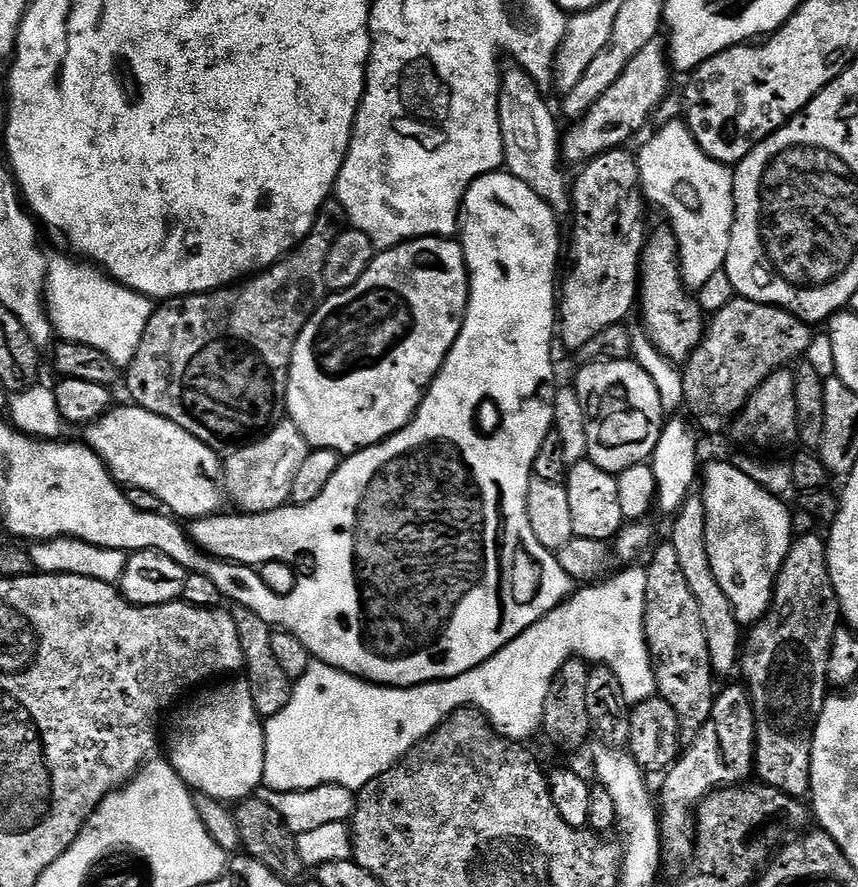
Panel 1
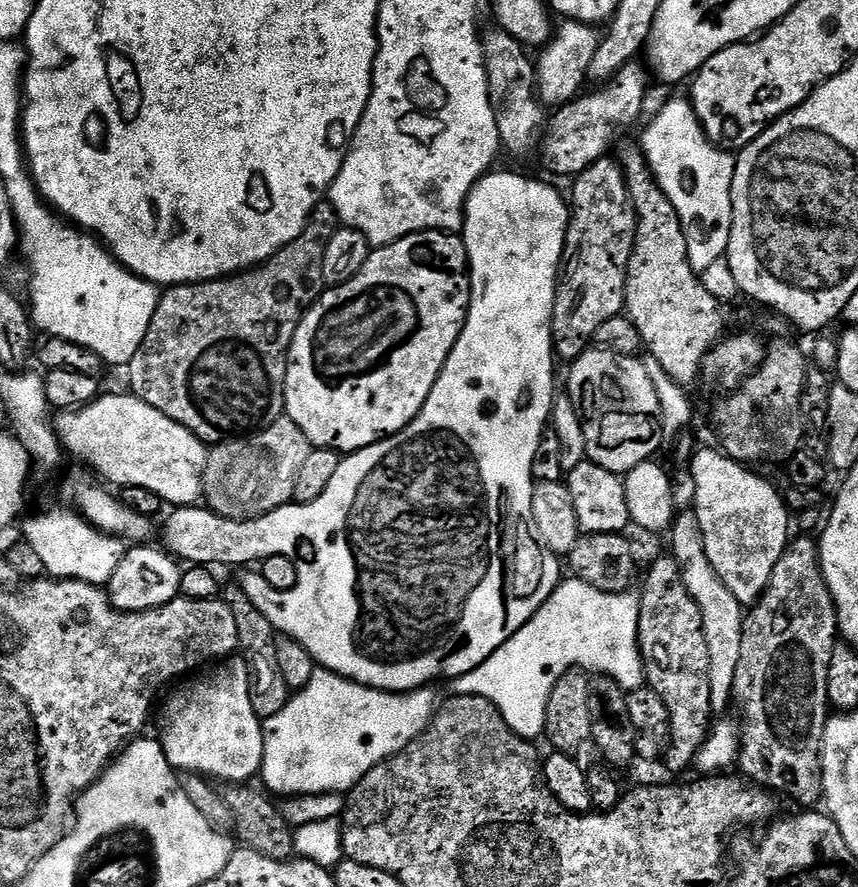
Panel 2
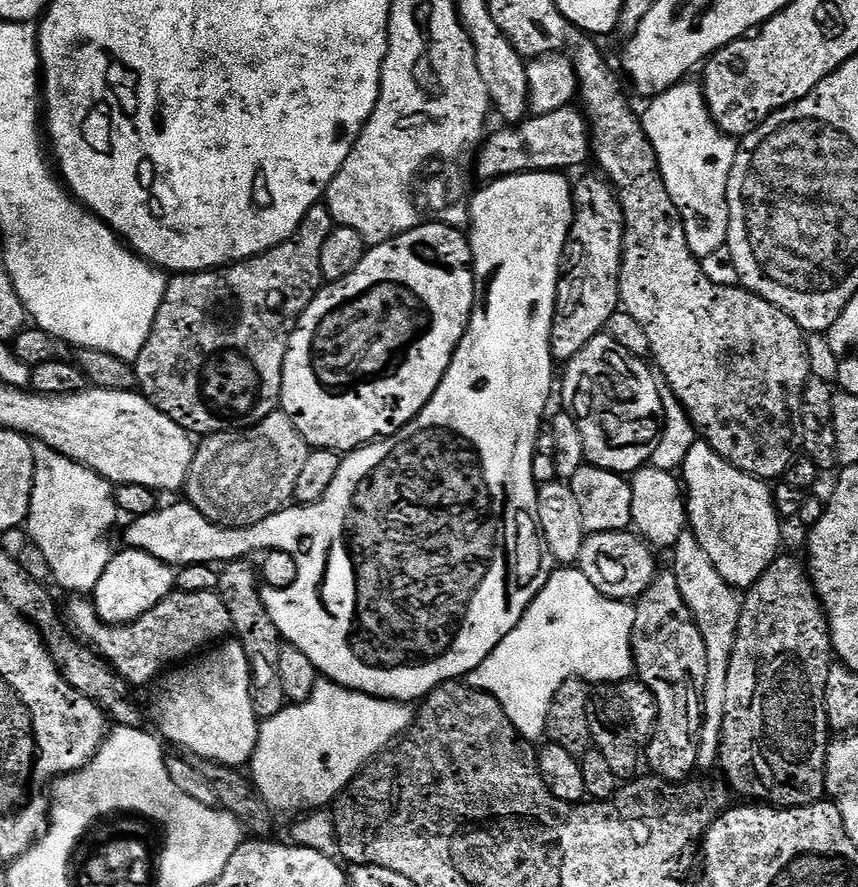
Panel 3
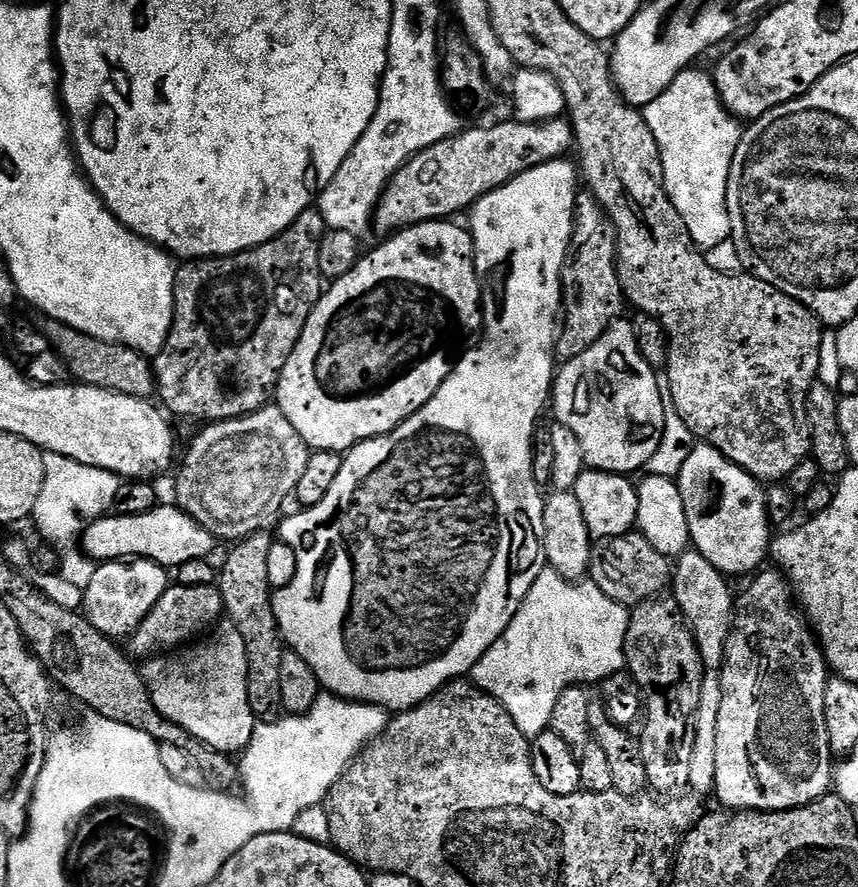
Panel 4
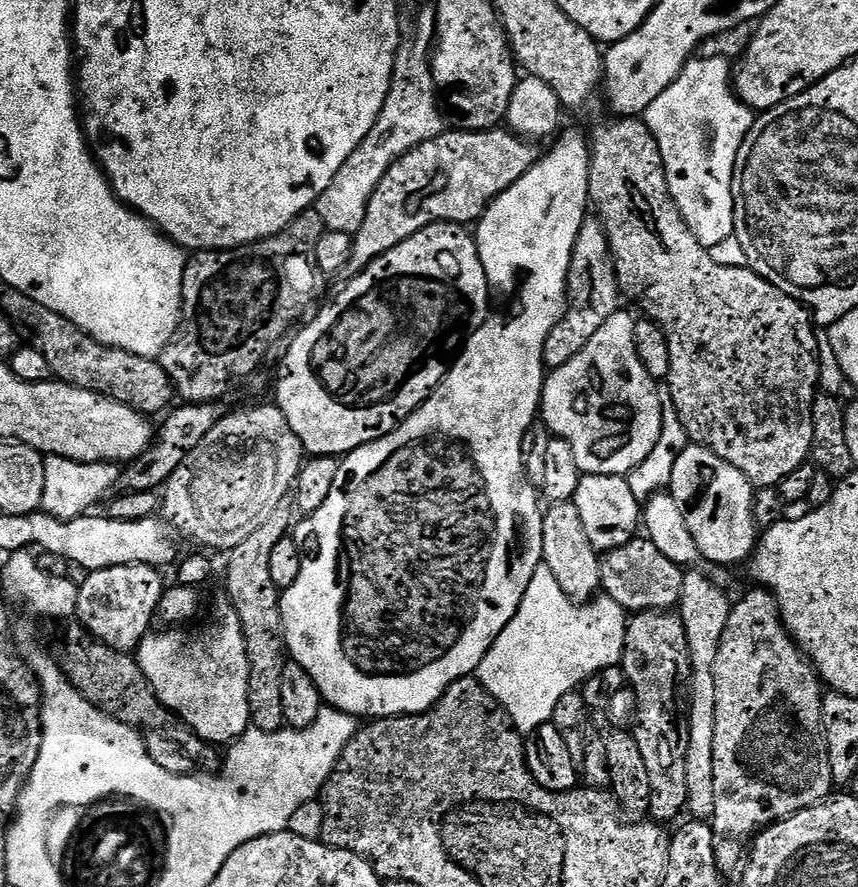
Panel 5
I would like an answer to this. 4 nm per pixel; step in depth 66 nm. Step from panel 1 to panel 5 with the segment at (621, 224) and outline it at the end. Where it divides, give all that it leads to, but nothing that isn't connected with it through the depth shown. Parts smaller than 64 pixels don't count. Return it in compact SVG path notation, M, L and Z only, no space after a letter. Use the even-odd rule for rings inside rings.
M585 219L584 225L578 230L578 238L574 242L574 250L568 267L568 290L564 315L557 320L556 325L544 343L544 366L551 370L561 368L586 342L602 330L602 322L610 318L621 307L622 293L616 280L616 266L612 263L612 254L608 250L608 236L604 225L599 219Z

